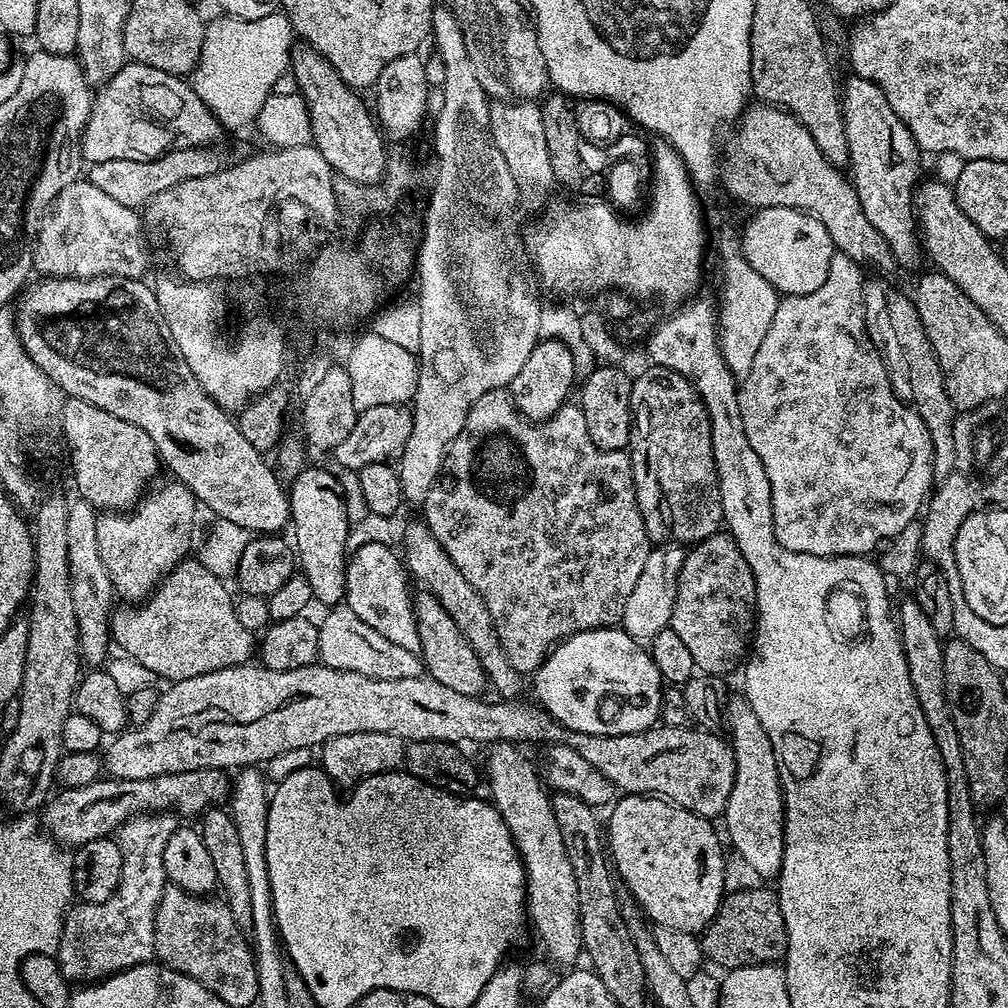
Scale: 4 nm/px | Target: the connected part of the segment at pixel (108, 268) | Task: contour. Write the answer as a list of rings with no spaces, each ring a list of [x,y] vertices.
[[[78,178],[53,202],[36,238],[34,268],[41,277],[89,280],[95,276],[143,277],[148,268],[145,225],[135,208],[116,202],[87,178]]]

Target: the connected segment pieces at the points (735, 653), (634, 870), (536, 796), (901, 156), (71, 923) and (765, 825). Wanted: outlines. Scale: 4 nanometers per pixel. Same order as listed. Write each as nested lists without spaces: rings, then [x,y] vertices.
[[[721,530],[700,543],[691,545],[687,549],[684,565],[678,578],[672,623],[670,627],[678,638],[682,638],[684,645],[689,648],[697,669],[701,673],[724,678],[727,672],[741,667],[746,653],[750,648],[750,637],[754,632],[756,622],[756,587],[754,574],[750,574],[750,566],[746,566],[746,558],[742,558],[742,550],[729,536],[727,531]]]
[[[624,794],[611,805],[610,811],[612,811],[612,813],[608,816],[608,824],[606,820],[607,829],[608,826],[610,828],[610,836],[608,835],[610,860],[614,865],[615,873],[619,876],[619,879],[620,876],[624,879],[623,887],[632,893],[632,897],[636,899],[640,909],[644,911],[645,917],[647,917],[653,925],[662,928],[673,928],[674,930],[682,930],[683,932],[690,932],[693,934],[703,933],[704,929],[707,928],[708,923],[718,914],[720,903],[722,903],[726,895],[726,887],[724,888],[725,845],[722,843],[721,833],[719,831],[716,833],[715,830],[712,829],[713,821],[709,819],[709,817],[694,814],[682,806],[671,804],[669,800],[662,800],[658,796],[637,796],[635,794]]]
[[[497,742],[487,752],[490,800],[512,831],[512,841],[524,863],[527,919],[531,927],[532,924],[536,927],[544,943],[543,955],[553,965],[575,965],[584,950],[578,914],[578,885],[574,882],[574,866],[570,866],[570,858],[566,855],[566,842],[562,842],[562,830],[558,830],[558,818],[554,818],[549,789],[537,765],[535,768],[517,745]]]
[[[855,74],[849,77],[842,84],[842,111],[848,143],[848,164],[852,168],[851,182],[870,226],[874,226],[874,230],[886,238],[886,246],[890,246],[897,265],[912,264],[922,256],[914,195],[914,189],[922,180],[922,149],[916,145],[910,130],[902,118],[894,114],[894,106],[886,102],[882,90],[878,90],[874,82]]]
[[[141,814],[120,825],[118,843],[122,850],[122,876],[118,890],[104,902],[76,902],[65,912],[60,945],[54,953],[59,975],[61,972],[66,979],[73,980],[73,985],[84,986],[115,972],[149,963],[155,957],[154,914],[169,883],[164,869],[166,842],[177,826],[177,817],[172,814]]]
[[[736,694],[733,700],[731,697],[727,701],[726,724],[727,727],[732,727],[730,743],[736,763],[736,773],[734,774],[734,788],[730,790],[730,798],[726,802],[726,810],[722,817],[725,828],[723,831],[726,833],[730,848],[730,843],[732,843],[733,850],[744,859],[745,866],[754,875],[761,876],[764,879],[761,881],[772,882],[779,877],[784,849],[784,795],[778,774],[778,762],[774,758],[774,746],[770,746],[770,737],[767,736],[766,730],[762,730],[762,722],[758,722],[758,714],[754,714],[750,702],[745,700],[743,695]]]

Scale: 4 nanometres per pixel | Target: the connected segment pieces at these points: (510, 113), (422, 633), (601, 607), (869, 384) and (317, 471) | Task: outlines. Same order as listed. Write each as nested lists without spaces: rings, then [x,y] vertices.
[[[531,101],[496,102],[489,107],[488,113],[494,146],[502,150],[502,158],[506,158],[506,166],[510,166],[510,174],[514,174],[516,183],[532,192],[546,191],[553,179],[540,108]]]
[[[420,590],[415,593],[412,609],[418,622],[418,642],[420,651],[418,653],[422,668],[432,679],[442,682],[442,686],[450,686],[450,690],[458,690],[458,694],[467,696],[481,695],[486,688],[486,677],[482,670],[482,662],[478,662],[478,654],[474,654],[470,642],[462,635],[462,630],[458,630],[454,618],[446,614],[446,609],[434,594]]]
[[[505,389],[490,390],[490,394],[482,394],[474,406],[470,406],[470,414],[466,414],[466,426],[454,438],[444,456],[444,468],[434,482],[430,494],[426,494],[426,502],[422,505],[422,519],[428,529],[438,538],[442,550],[462,570],[462,578],[478,590],[482,602],[486,602],[486,610],[490,610],[490,618],[494,618],[496,633],[502,644],[506,658],[510,658],[510,666],[522,674],[534,674],[542,666],[544,657],[562,640],[579,632],[589,632],[595,628],[611,628],[619,625],[626,607],[626,598],[634,590],[638,578],[642,574],[642,566],[646,566],[646,558],[650,551],[650,541],[646,534],[646,526],[642,522],[642,514],[638,510],[634,478],[632,477],[632,460],[627,451],[607,452],[594,442],[590,442],[590,430],[586,430],[586,414],[572,402],[566,402],[548,420],[529,422],[516,411],[511,395]]]
[[[833,251],[826,282],[822,282],[822,286],[818,286],[814,294],[786,296],[781,299],[778,310],[774,310],[774,322],[770,322],[770,330],[766,330],[762,346],[758,346],[758,355],[754,357],[754,366],[750,366],[750,374],[746,374],[746,378],[738,384],[740,414],[746,438],[750,438],[754,454],[758,454],[758,458],[762,458],[762,466],[766,466],[766,478],[770,478],[770,494],[774,506],[774,534],[778,542],[786,546],[786,550],[802,554],[868,556],[875,553],[881,545],[904,532],[906,526],[910,526],[910,522],[921,515],[934,488],[930,434],[916,411],[896,397],[896,392],[888,380],[888,367],[884,364],[884,357],[880,355],[879,347],[873,344],[868,336],[868,327],[864,321],[866,277],[860,272],[863,272],[861,265],[846,258],[846,254]]]
[[[310,466],[299,472],[291,484],[288,492],[290,533],[292,532],[291,539],[294,541],[298,557],[299,571],[306,578],[306,582],[310,582],[312,599],[317,605],[319,603],[328,604],[327,606],[339,605],[344,599],[346,590],[350,523],[337,473]]]

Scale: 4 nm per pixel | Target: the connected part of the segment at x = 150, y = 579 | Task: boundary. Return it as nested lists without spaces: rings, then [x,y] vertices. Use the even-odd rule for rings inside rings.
[[[157,483],[144,493],[134,510],[98,515],[98,550],[110,574],[112,591],[124,602],[143,602],[183,560],[189,559],[198,501],[185,484]]]

